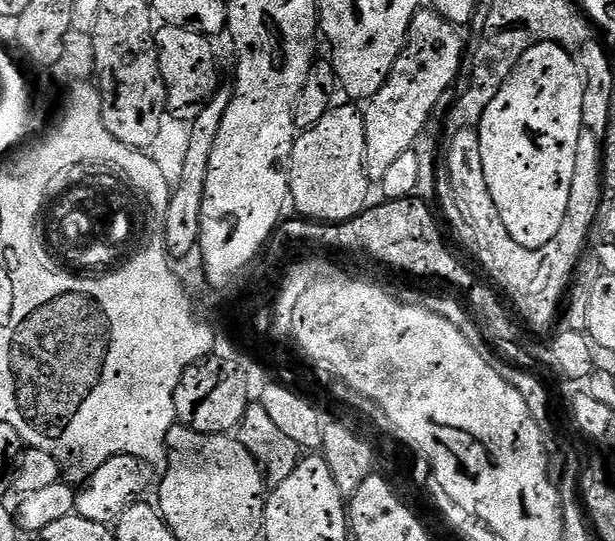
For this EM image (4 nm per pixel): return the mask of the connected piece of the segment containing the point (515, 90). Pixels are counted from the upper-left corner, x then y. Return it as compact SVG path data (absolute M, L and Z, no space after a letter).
M538 40L524 50L524 56L518 59L509 78L482 113L477 134L487 187L491 187L491 195L507 229L513 229L513 237L527 242L530 247L535 247L536 241L545 241L545 237L549 237L561 222L565 197L571 191L571 179L575 176L575 151L579 147L579 131L584 123L585 86L585 78L572 52L556 41Z

